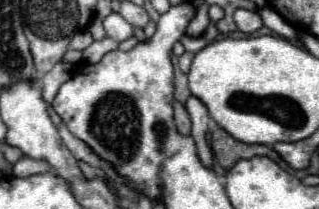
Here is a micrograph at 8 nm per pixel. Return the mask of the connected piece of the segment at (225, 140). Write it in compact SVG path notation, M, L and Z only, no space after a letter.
M216 129L212 135L210 135L210 147L214 151L214 157L218 159L218 163L224 167L224 169L230 169L236 161L240 159L250 159L254 155L266 155L270 157L272 161L276 161L280 167L284 167L286 171L294 173L296 171L292 167L288 167L282 157L272 149L272 147L266 147L266 145L248 145L248 143L242 143L242 141L236 141L232 135L228 135L224 129Z

